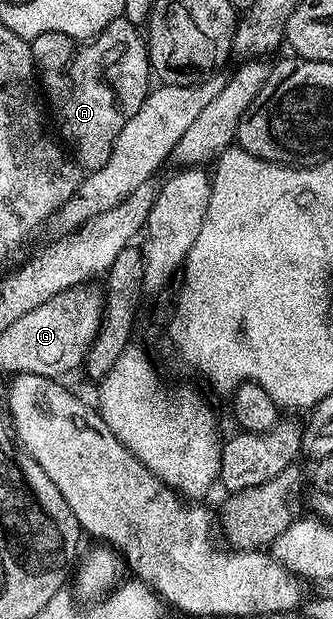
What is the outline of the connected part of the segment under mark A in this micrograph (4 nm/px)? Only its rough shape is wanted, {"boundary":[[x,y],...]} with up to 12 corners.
{"boundary":[[121,17],[82,44],[30,39],[58,137],[106,164],[152,89],[149,46]]}

